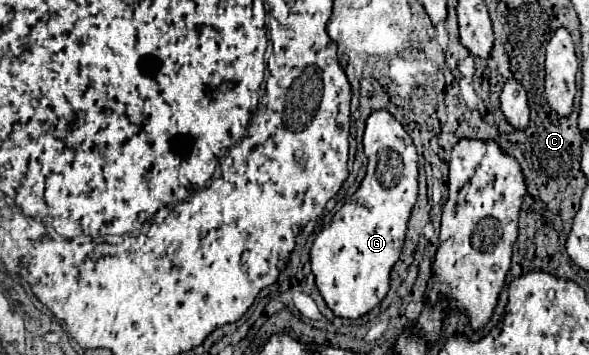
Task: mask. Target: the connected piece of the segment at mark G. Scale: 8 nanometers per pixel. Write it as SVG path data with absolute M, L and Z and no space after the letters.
M374 111L368 117L366 131L364 131L364 153L368 157L368 171L364 181L360 183L352 199L344 203L340 211L336 211L332 223L318 233L310 249L312 273L316 277L316 287L320 295L324 297L326 305L332 309L336 317L346 317L346 319L358 319L366 315L368 311L378 307L386 297L390 289L390 271L400 259L400 251L406 235L406 223L418 197L416 147L410 135L406 133L406 129L388 111Z

